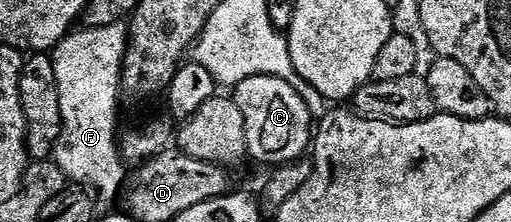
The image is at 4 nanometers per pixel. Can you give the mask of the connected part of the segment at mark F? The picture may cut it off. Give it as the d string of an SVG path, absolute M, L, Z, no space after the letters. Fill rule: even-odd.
M125 23L99 28L82 26L71 31L52 49L62 115L62 133L52 158L60 170L64 170L67 181L86 189L99 205L116 199L118 191L120 196L128 180L118 128L118 96L122 92L122 63L126 57L127 39Z

